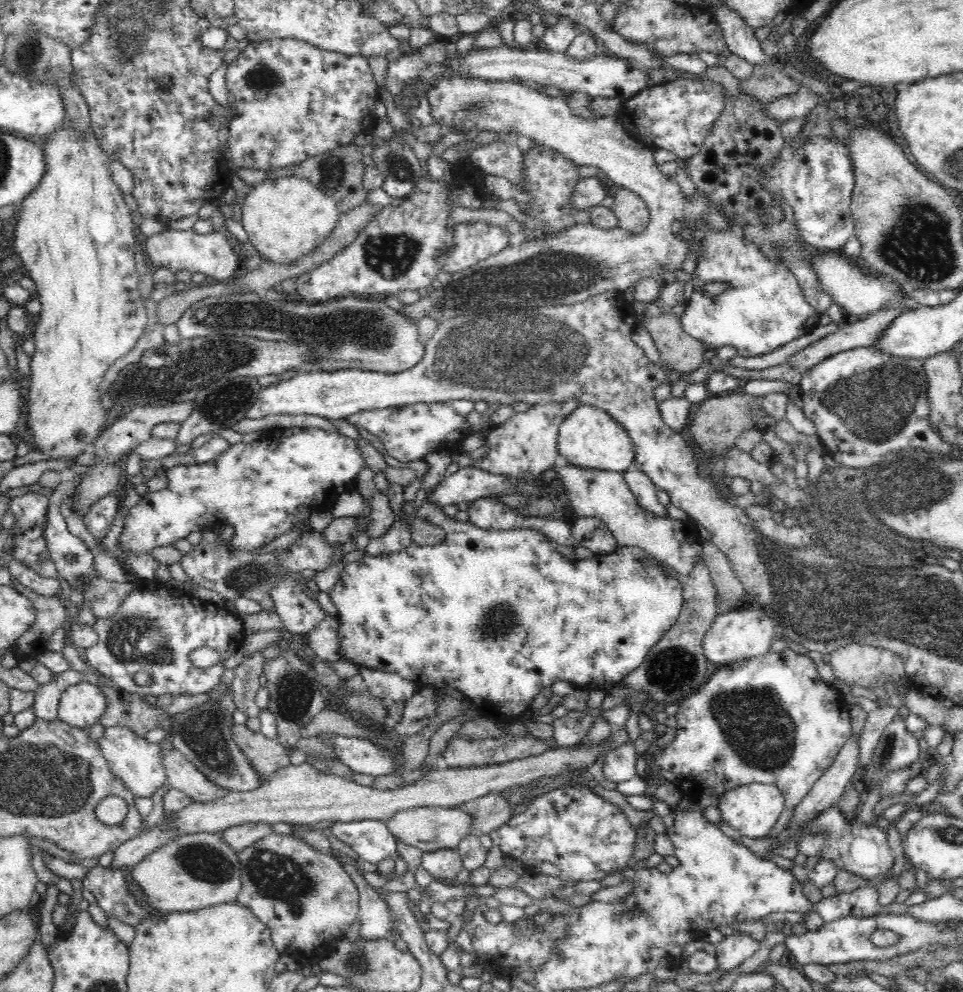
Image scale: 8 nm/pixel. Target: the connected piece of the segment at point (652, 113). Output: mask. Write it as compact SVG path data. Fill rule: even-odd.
M676 78L661 85L640 90L634 98L623 102L619 121L624 130L652 150L669 150L683 162L700 152L714 121L722 116L726 90L716 81Z

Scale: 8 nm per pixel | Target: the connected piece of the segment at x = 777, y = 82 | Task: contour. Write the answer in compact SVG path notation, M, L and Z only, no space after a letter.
M777 63L758 65L748 80L740 80L739 87L747 95L756 96L763 104L770 104L778 97L794 94L801 89L799 82L778 69Z

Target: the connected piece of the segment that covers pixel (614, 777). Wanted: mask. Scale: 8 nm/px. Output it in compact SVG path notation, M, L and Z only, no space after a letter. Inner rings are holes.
M622 744L607 752L603 763L603 774L610 782L624 782L636 776L636 749L634 745Z

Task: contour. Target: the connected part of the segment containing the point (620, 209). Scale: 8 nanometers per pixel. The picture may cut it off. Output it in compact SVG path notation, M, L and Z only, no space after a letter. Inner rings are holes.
M626 188L619 189L613 197L614 204L611 209L618 217L618 227L628 232L641 233L651 219L647 202Z

